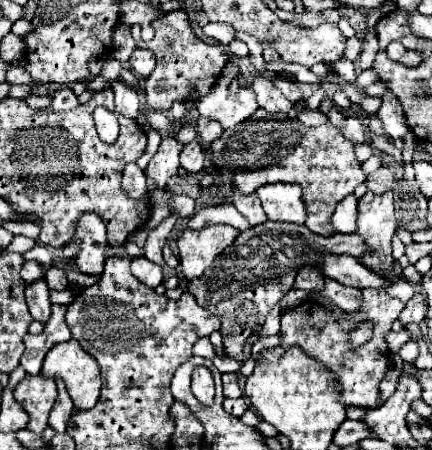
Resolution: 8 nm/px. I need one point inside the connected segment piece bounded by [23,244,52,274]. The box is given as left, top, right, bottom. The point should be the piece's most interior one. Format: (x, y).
(40, 253)

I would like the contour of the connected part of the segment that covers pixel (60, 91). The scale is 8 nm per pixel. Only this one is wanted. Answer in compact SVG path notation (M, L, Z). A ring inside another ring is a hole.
M61 86L53 92L53 104L49 106L51 110L73 110L79 106L79 98L77 94L69 88L69 86Z

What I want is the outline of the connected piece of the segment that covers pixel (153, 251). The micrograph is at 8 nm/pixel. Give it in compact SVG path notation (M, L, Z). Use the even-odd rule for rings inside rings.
M171 212L155 230L149 232L149 238L147 238L147 244L145 244L145 256L151 260L151 262L157 262L157 264L165 264L163 262L163 256L161 256L161 250L165 246L165 240L169 238L169 232L173 230L175 222L179 220L179 214L177 212Z

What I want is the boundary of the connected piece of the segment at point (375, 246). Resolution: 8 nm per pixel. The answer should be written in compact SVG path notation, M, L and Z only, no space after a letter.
M387 190L381 196L367 192L363 198L359 198L357 210L355 234L359 234L367 244L367 252L363 252L359 264L367 266L369 270L385 272L393 264L391 238L397 228L393 192Z

